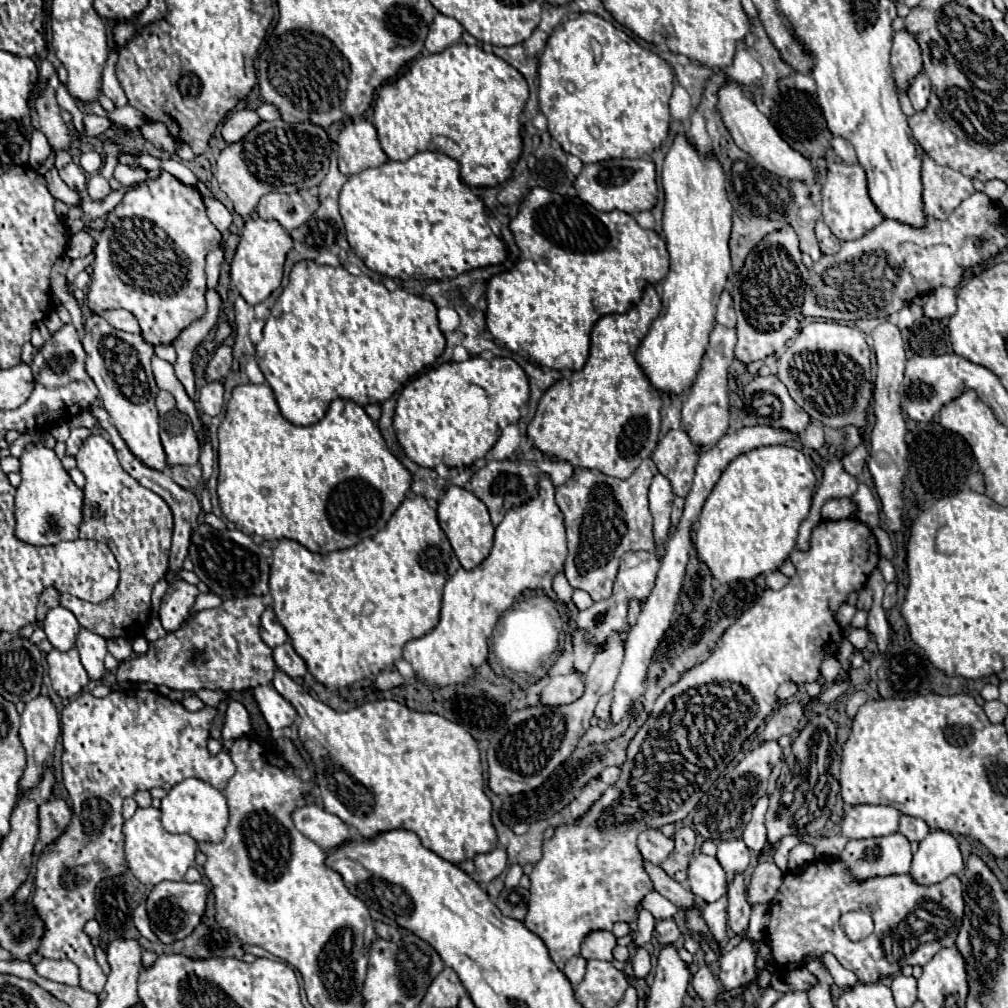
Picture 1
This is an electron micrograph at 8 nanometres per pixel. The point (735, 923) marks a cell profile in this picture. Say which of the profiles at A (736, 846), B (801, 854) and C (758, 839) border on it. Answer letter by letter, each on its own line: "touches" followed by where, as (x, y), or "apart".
A: touches (735, 877)
B: apart
C: apart

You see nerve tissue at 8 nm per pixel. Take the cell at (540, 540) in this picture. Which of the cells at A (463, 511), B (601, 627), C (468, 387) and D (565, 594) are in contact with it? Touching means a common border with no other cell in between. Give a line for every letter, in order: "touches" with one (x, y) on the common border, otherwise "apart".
A: touches (485, 557)
B: apart
C: apart
D: touches (553, 577)

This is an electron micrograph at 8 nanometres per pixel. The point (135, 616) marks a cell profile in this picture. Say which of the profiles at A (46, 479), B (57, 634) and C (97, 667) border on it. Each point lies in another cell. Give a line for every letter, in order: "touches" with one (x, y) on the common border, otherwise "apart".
A: touches (81, 512)
B: touches (72, 613)
C: touches (94, 632)

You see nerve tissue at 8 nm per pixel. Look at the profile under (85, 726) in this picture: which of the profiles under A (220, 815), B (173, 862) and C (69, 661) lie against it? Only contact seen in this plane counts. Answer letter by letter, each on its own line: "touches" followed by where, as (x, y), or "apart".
A: touches (195, 777)
B: touches (123, 844)
C: touches (76, 696)

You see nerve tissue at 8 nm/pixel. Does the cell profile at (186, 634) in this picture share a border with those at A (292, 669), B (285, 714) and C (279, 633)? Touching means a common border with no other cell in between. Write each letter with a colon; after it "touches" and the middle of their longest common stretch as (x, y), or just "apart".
A: touches (274, 659)
B: touches (261, 684)
C: touches (260, 632)

